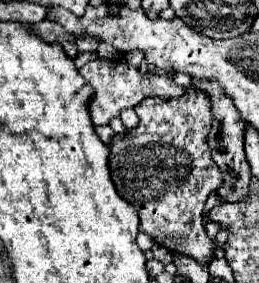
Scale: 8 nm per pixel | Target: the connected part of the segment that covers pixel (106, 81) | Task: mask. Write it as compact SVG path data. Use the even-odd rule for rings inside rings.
M96 57L94 61L88 61L82 69L80 75L96 89L94 99L90 101L90 117L94 121L94 125L108 125L114 117L120 117L122 109L128 107L136 107L142 99L146 97L180 97L184 95L184 87L178 87L172 77L168 75L158 75L158 73L150 73L142 75L138 71L138 67L132 67L120 59L102 59Z

